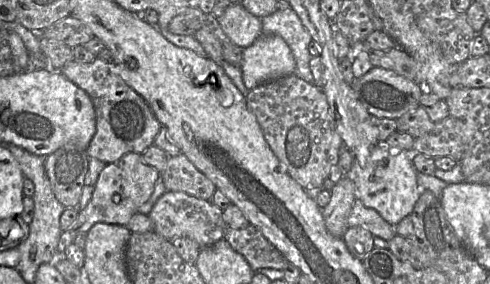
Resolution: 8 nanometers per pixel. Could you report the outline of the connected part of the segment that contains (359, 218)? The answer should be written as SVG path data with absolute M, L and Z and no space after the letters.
M358 198L353 203L347 224L349 227L361 226L369 230L374 237L385 241L392 239L397 234L395 226L385 221L374 209L364 206Z

